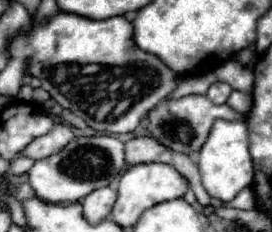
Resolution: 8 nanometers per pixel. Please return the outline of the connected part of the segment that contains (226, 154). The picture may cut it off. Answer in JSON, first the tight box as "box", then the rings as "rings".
{"box":[198,116,254,202],"rings":[[[242,116],[240,120],[216,120],[214,122],[214,126],[208,134],[208,140],[204,142],[204,146],[200,150],[200,160],[198,160],[202,184],[212,198],[230,202],[236,198],[236,194],[240,190],[244,190],[252,184],[254,168],[252,168],[252,156],[250,156],[248,146],[250,146],[250,142],[248,142],[246,116]]]}

